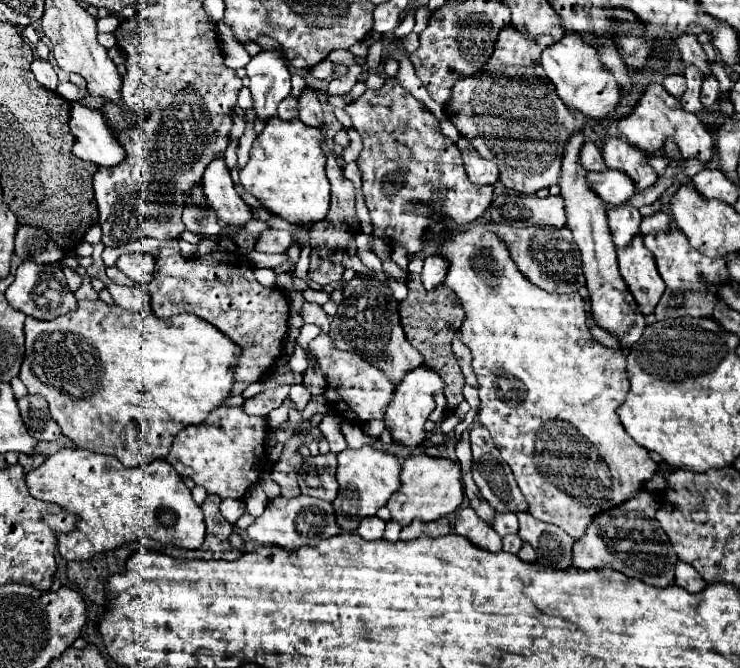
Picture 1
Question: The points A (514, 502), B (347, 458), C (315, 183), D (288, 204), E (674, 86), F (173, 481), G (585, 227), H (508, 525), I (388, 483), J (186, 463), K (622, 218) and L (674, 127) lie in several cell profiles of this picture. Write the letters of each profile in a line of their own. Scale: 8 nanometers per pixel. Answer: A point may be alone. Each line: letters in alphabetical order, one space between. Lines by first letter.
A
B I
C D
E
F
G
H
J
K
L

